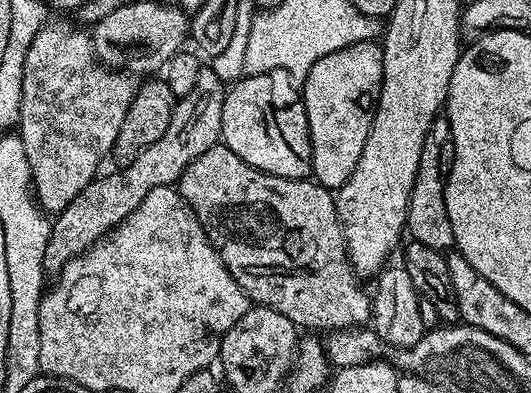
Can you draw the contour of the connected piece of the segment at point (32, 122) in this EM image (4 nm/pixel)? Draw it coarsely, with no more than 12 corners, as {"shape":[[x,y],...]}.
{"shape":[[52,19],[25,54],[17,134],[40,208],[100,175],[135,97]]}

